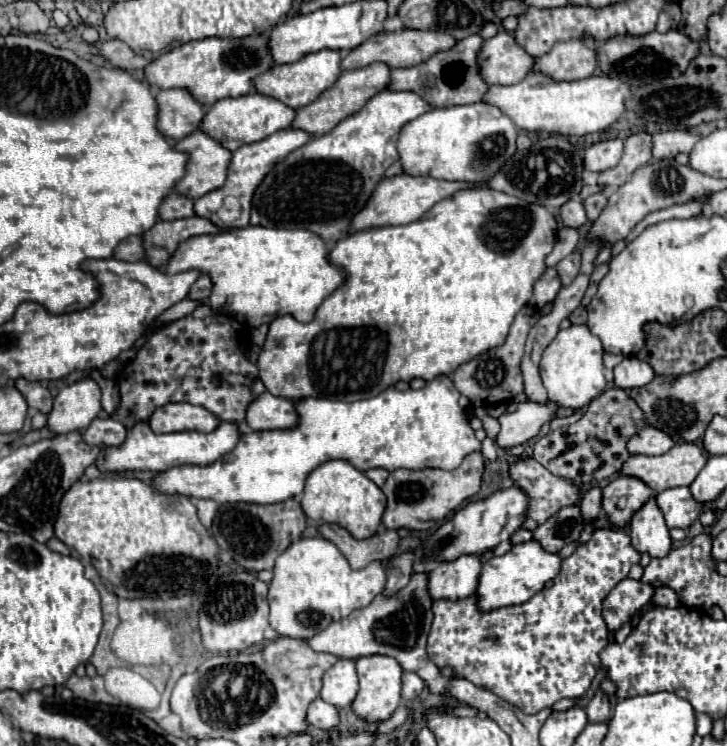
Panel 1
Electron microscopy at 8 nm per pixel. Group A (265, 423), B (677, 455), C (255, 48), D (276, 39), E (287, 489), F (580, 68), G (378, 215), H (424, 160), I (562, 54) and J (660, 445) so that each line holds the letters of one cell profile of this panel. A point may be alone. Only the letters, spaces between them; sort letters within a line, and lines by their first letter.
A
B
C
D
E
F I
G
H
J

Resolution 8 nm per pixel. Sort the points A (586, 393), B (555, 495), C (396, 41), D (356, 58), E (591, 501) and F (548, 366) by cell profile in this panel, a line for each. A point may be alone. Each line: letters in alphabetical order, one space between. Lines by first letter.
A F
B
C D
E

